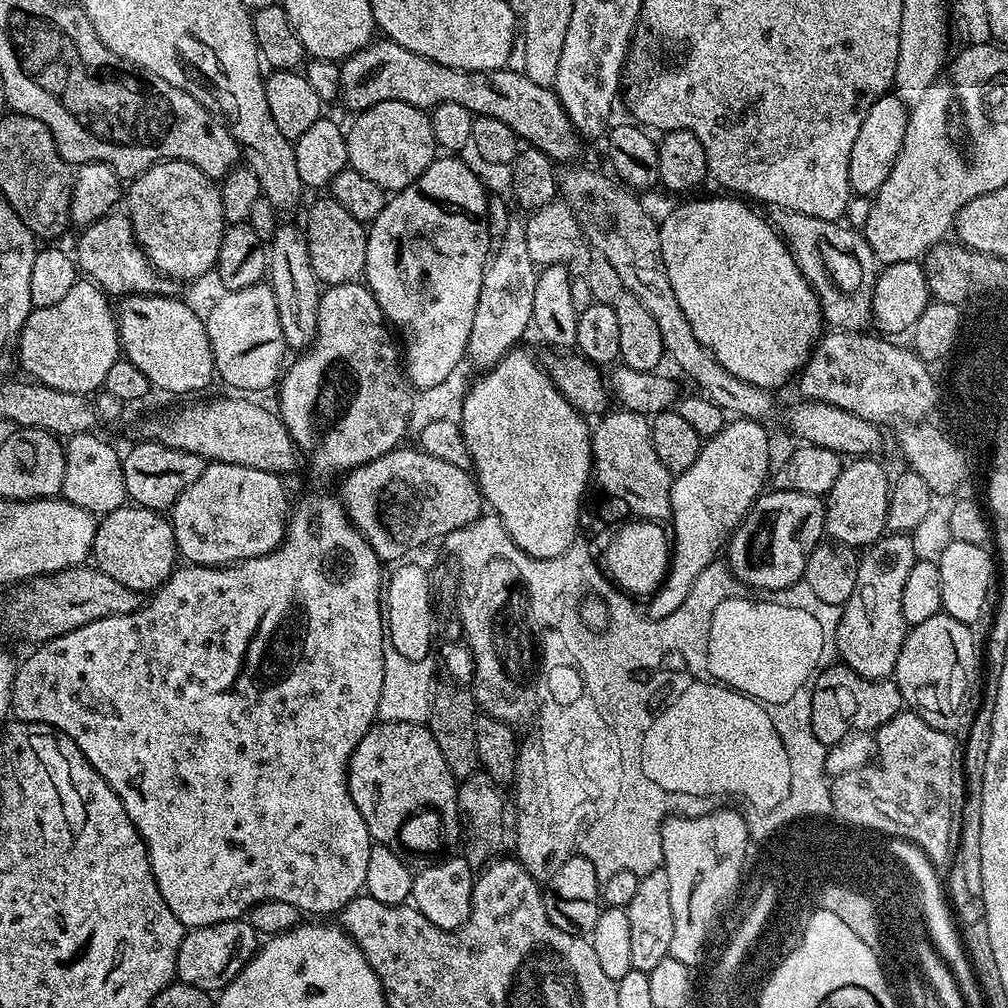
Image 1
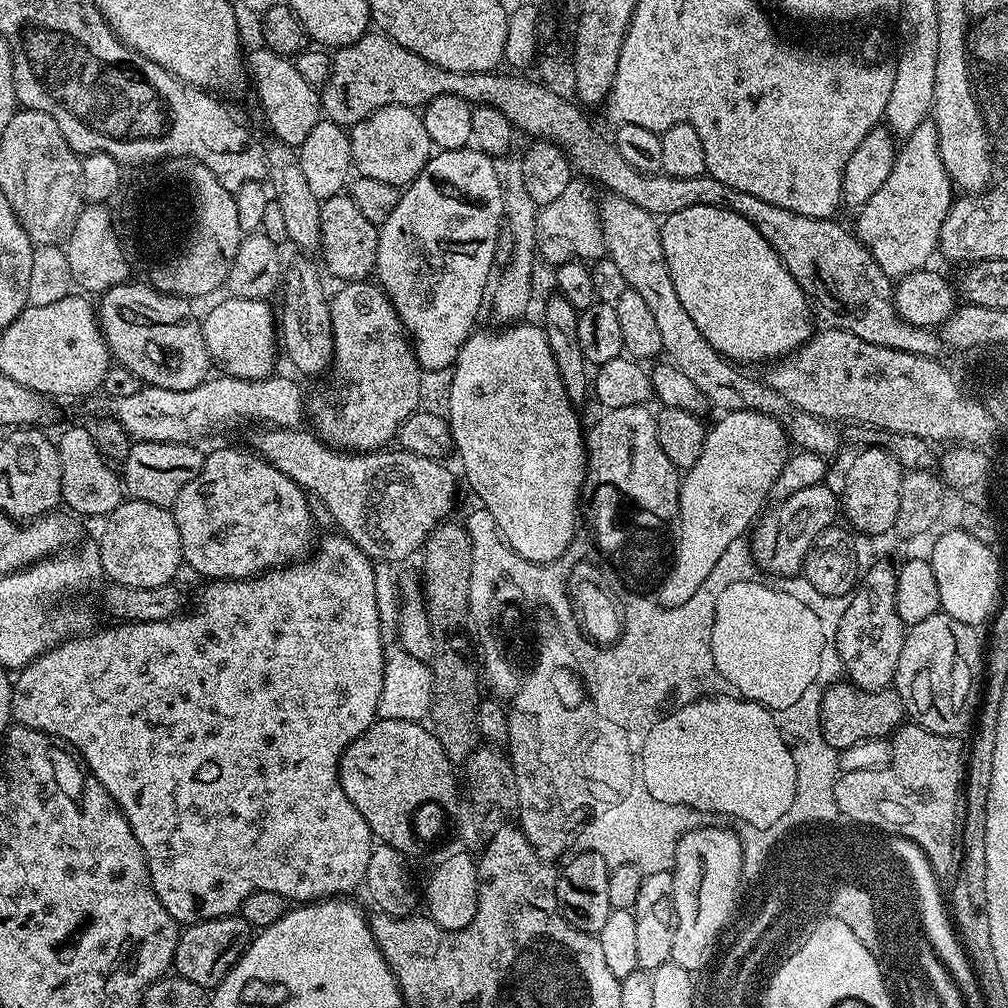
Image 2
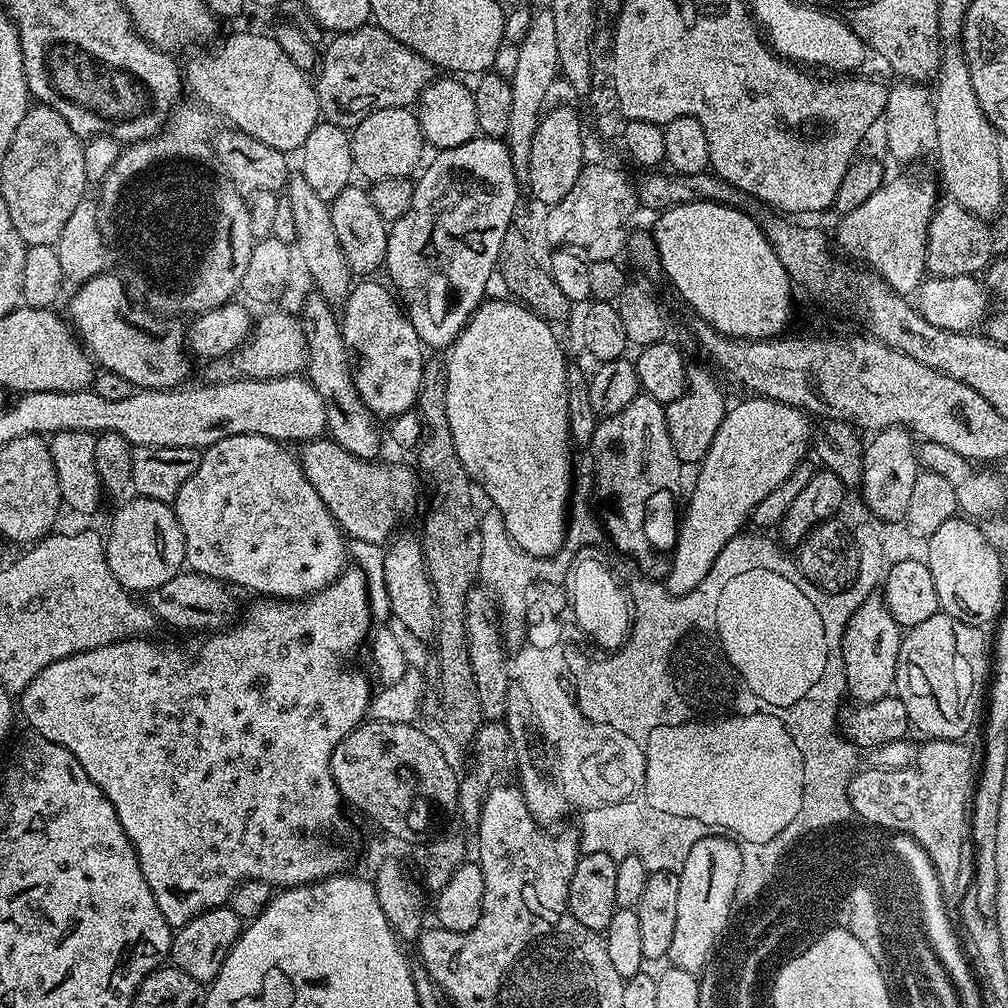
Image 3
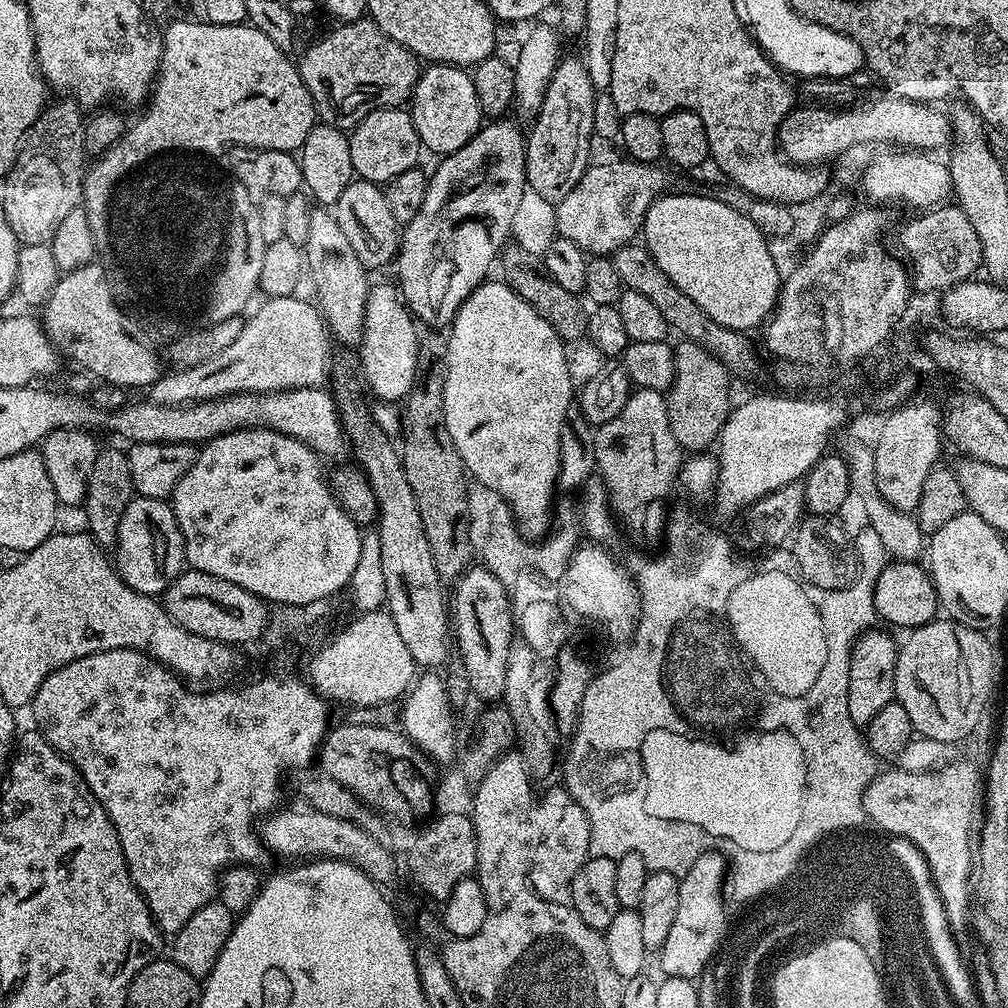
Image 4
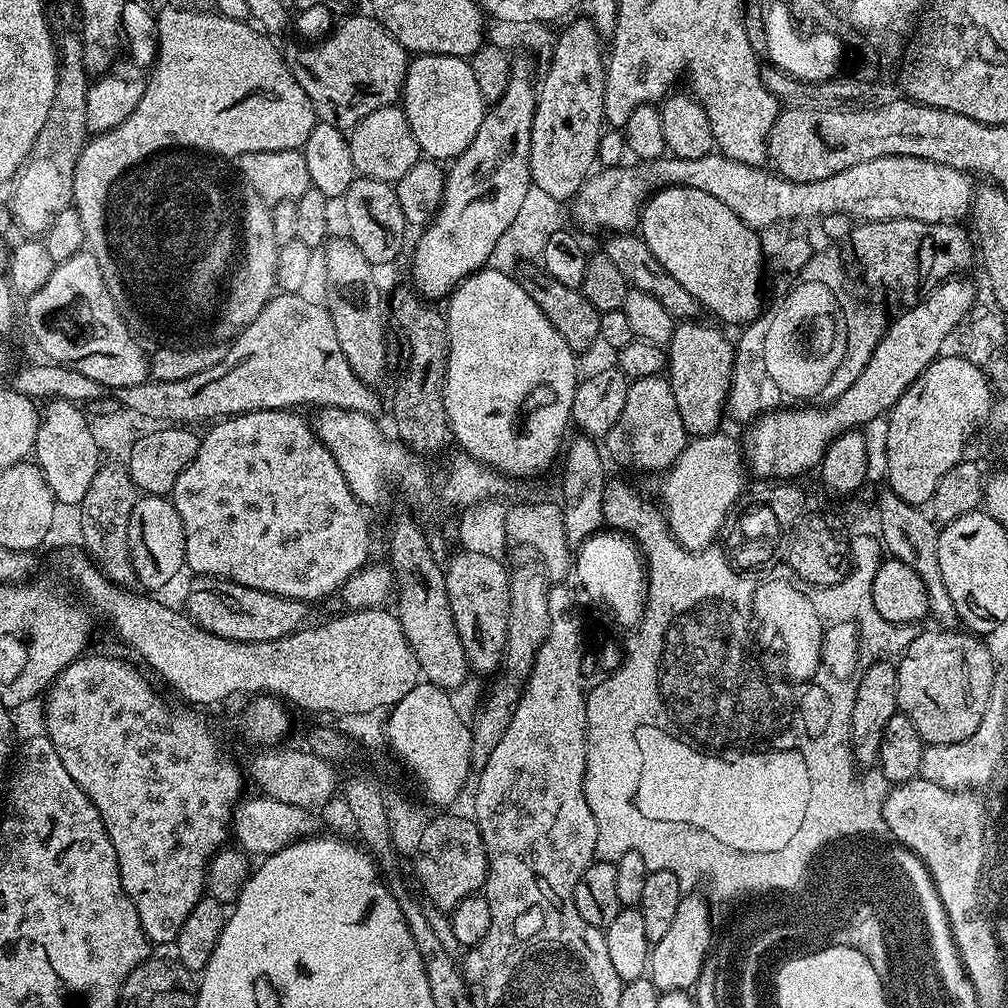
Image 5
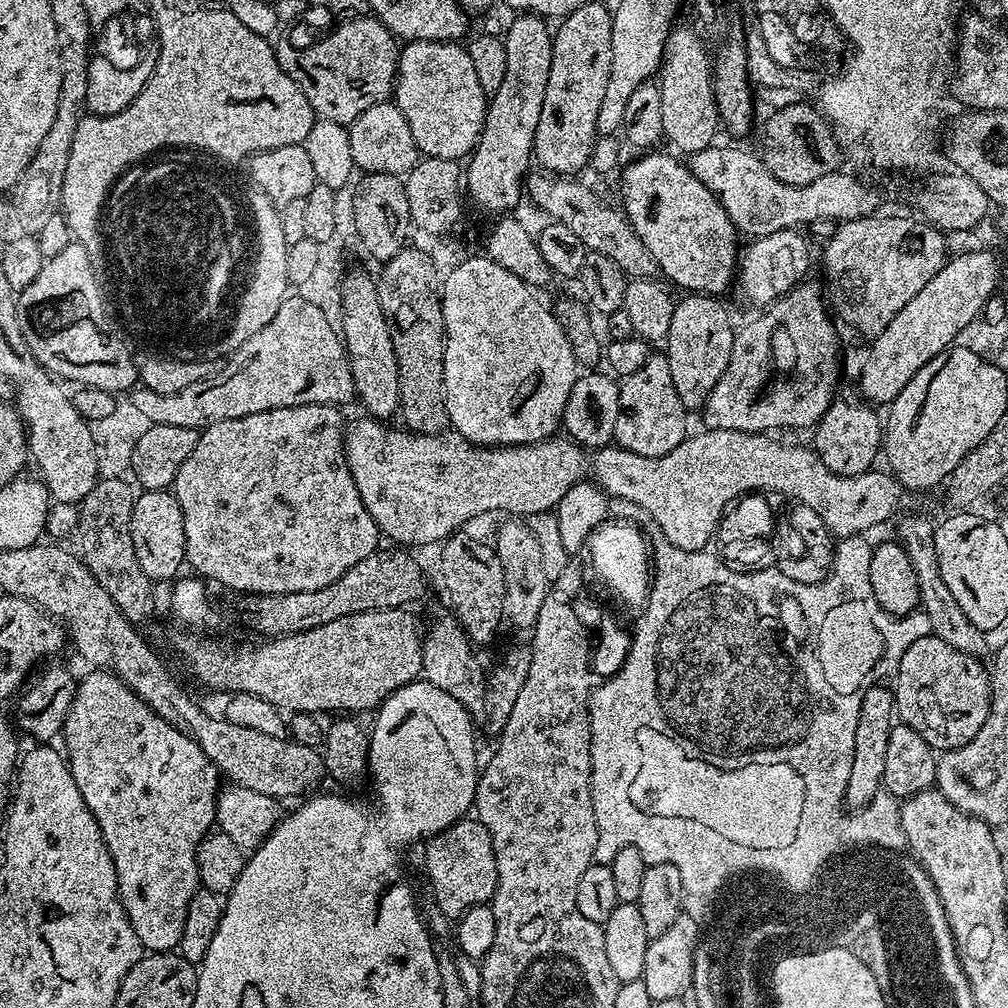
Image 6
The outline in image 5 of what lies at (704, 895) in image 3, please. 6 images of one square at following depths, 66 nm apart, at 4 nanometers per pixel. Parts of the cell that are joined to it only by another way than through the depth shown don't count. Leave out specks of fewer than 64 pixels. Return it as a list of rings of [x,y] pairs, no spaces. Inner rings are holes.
[[[681,895],[678,911],[674,913],[674,922],[671,924],[670,930],[666,930],[666,935],[663,938],[658,938],[658,942],[651,945],[648,954],[646,975],[649,980],[654,982],[654,986],[660,993],[670,990],[688,992],[695,989],[699,982],[699,975],[702,974],[704,960],[709,955],[707,951],[707,920],[710,917],[708,902],[703,895]]]

